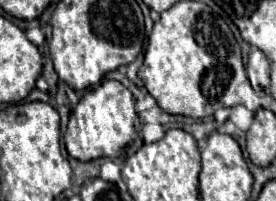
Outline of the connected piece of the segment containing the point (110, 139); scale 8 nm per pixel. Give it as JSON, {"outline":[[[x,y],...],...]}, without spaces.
{"outline":[[[102,80],[90,92],[86,92],[70,114],[70,122],[64,134],[66,150],[76,160],[96,160],[96,158],[118,158],[134,142],[134,120],[136,104],[132,92],[116,80]]]}

